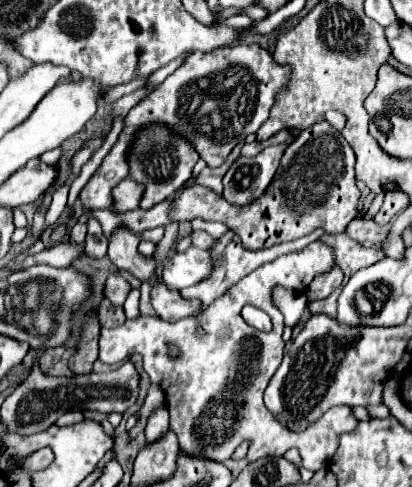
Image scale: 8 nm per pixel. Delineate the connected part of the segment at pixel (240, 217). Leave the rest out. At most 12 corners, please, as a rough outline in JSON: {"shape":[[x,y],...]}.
{"shape":[[328,122],[286,148],[244,208],[200,184],[172,218],[224,222],[248,250],[340,234],[354,150]]}

